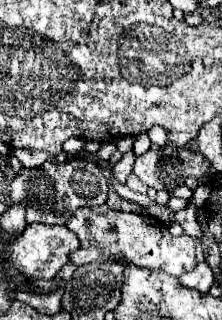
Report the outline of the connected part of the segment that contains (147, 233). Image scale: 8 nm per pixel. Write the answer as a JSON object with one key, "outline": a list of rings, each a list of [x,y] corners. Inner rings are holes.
{"outline":[[[108,205],[100,207],[84,207],[72,213],[66,227],[76,233],[80,239],[80,251],[70,253],[70,261],[74,265],[84,265],[92,261],[108,261],[114,255],[124,255],[138,267],[152,271],[166,271],[170,275],[182,275],[196,267],[196,243],[192,237],[170,235],[168,227],[154,217],[142,213],[124,213],[114,211]],[[136,249],[136,251],[132,251]]]}

